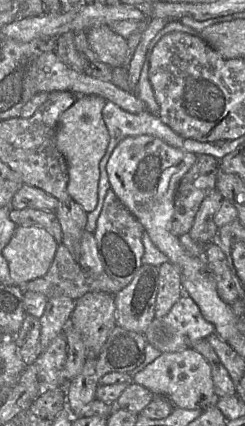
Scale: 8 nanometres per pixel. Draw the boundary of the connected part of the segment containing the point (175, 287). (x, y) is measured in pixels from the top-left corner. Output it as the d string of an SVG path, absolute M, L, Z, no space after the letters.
M165 262L158 267L159 288L155 303L155 318L165 316L183 295L178 266Z

